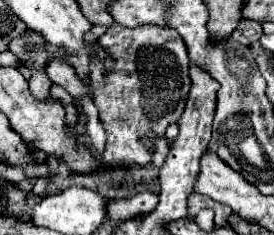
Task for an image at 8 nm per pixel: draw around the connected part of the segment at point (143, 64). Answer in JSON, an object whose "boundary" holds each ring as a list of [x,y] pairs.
{"boundary":[[[112,24],[106,34],[102,34],[98,40],[98,52],[106,52],[114,60],[114,68],[110,70],[114,76],[90,76],[90,94],[98,108],[100,122],[108,134],[106,150],[102,154],[102,160],[108,164],[150,164],[154,148],[142,144],[144,136],[164,136],[166,128],[170,124],[176,124],[184,112],[188,90],[190,90],[190,76],[188,76],[188,52],[184,46],[184,40],[180,34],[172,28],[146,24],[136,28],[124,28],[120,24]]]}

